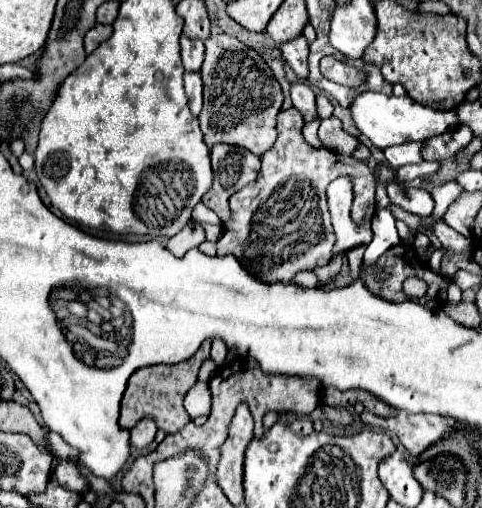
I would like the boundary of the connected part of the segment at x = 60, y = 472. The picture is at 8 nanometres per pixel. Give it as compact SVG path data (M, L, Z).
M55 460L53 466L51 466L51 472L63 486L67 486L71 490L79 490L79 492L87 490L87 482L85 482L85 478L81 476L81 472L77 470L75 464Z

